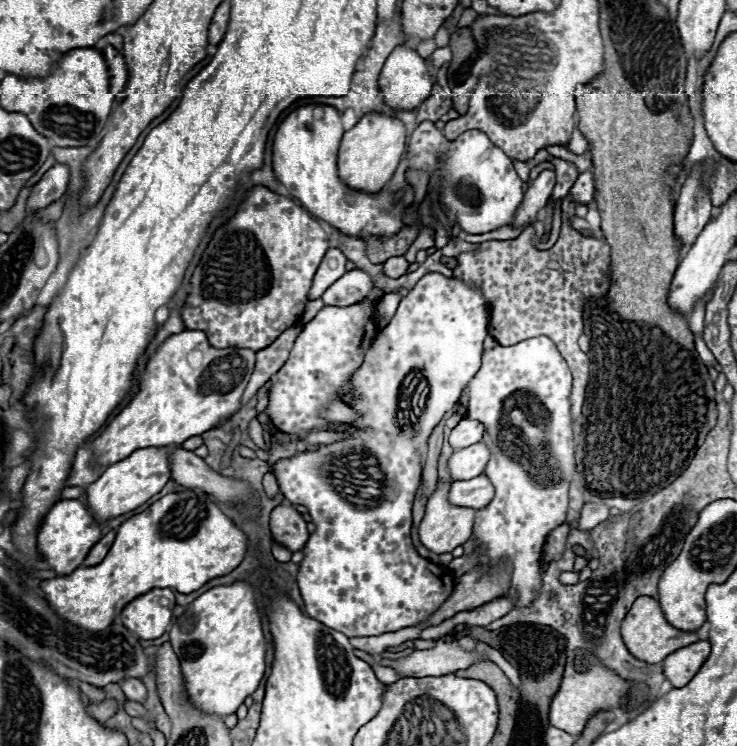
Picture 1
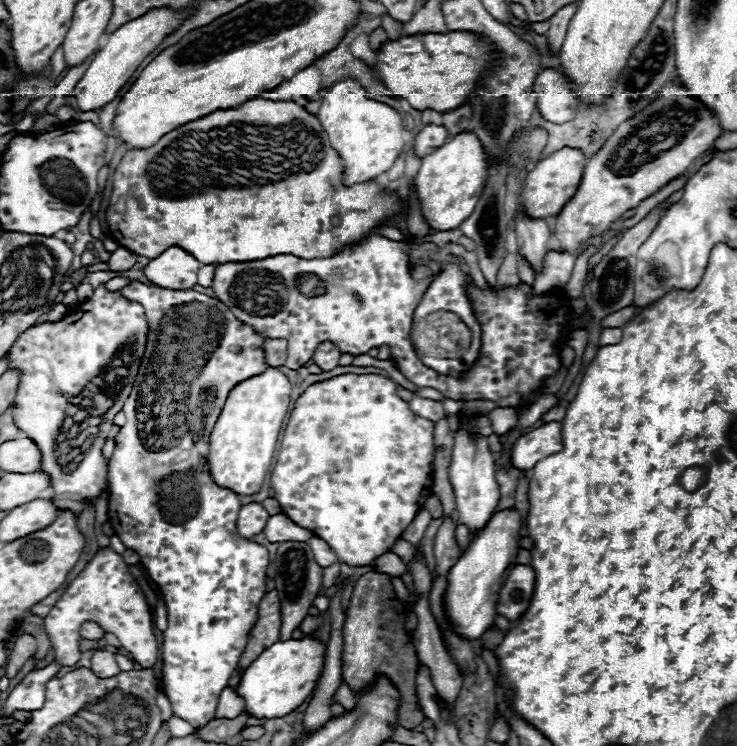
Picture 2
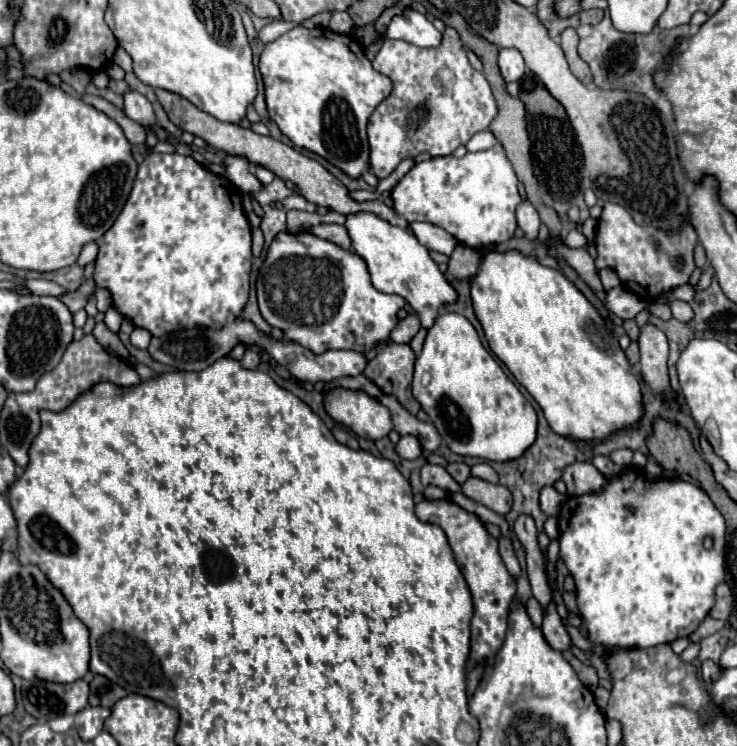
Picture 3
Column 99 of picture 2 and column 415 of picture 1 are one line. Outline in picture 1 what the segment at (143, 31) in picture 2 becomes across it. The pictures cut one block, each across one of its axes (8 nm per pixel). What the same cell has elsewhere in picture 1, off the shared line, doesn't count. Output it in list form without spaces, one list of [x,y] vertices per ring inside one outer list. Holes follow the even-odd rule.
[[[396,46],[394,52],[388,56],[382,72],[380,72],[380,94],[384,104],[390,110],[416,110],[432,92],[434,80],[430,78],[424,58],[416,54],[416,50],[410,50],[406,46]]]

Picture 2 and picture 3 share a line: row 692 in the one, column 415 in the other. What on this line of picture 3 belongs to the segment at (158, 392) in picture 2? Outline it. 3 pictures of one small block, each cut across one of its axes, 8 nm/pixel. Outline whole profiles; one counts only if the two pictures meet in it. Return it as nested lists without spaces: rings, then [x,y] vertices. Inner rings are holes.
[[[502,144],[474,154],[468,152],[462,158],[446,156],[414,164],[392,190],[392,198],[394,210],[408,222],[426,220],[436,224],[468,248],[508,242],[518,226],[516,206],[522,202],[518,194],[518,178]]]

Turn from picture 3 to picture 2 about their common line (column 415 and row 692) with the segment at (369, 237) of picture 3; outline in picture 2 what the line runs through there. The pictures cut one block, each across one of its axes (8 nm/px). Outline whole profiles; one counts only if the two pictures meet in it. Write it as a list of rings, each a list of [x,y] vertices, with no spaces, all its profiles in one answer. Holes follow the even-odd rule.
[[[306,636],[302,640],[286,640],[276,642],[268,650],[264,650],[242,674],[242,680],[236,688],[238,696],[242,696],[246,708],[252,718],[280,718],[292,712],[296,706],[304,702],[304,698],[314,690],[316,682],[322,676],[324,668],[324,652],[326,646],[314,636]]]

